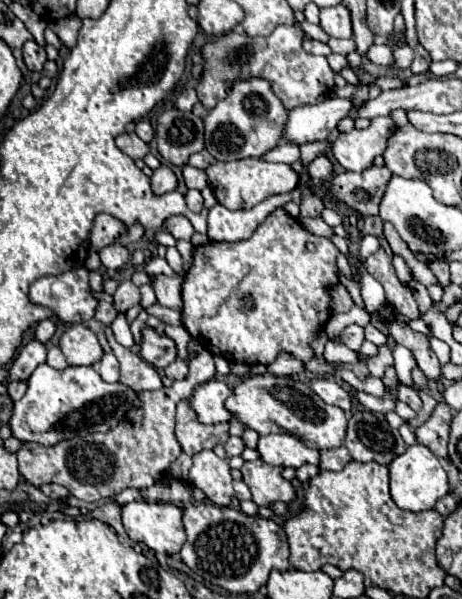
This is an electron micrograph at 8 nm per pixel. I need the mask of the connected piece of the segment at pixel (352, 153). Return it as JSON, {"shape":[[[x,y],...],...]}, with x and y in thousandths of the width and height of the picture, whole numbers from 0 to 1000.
{"shape":[[[805,197],[792,217],[736,224],[719,237],[719,264],[745,284],[784,287],[805,277],[810,260],[823,260],[835,250],[835,237],[853,217],[848,197]]]}

